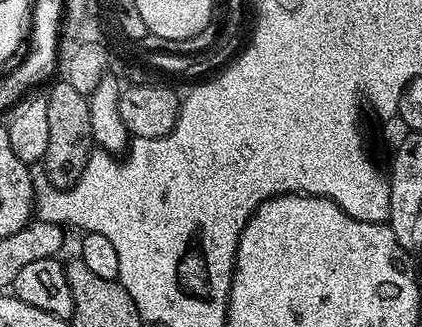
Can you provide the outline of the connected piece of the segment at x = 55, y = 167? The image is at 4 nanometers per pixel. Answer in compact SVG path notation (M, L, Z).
M59 81L45 96L48 105L48 149L44 160L45 178L54 186L67 188L80 177L90 152L95 146L92 125L89 123L90 100L75 86Z

